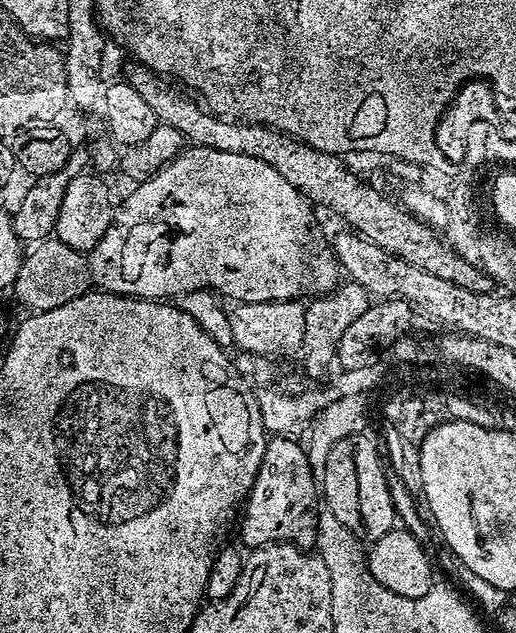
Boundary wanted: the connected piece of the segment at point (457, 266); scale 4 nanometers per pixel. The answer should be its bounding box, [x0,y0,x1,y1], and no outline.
[124,64,495,294]

